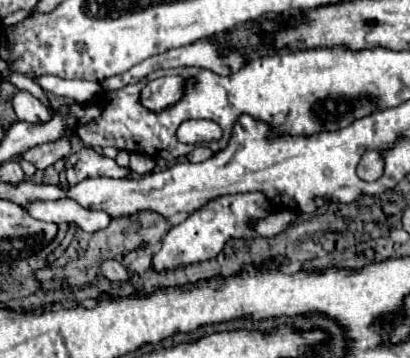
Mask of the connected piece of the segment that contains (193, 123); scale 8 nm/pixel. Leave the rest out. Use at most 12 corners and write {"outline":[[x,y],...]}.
{"outline":[[189,119],[177,129],[189,145],[215,141],[221,127],[209,119]]}

